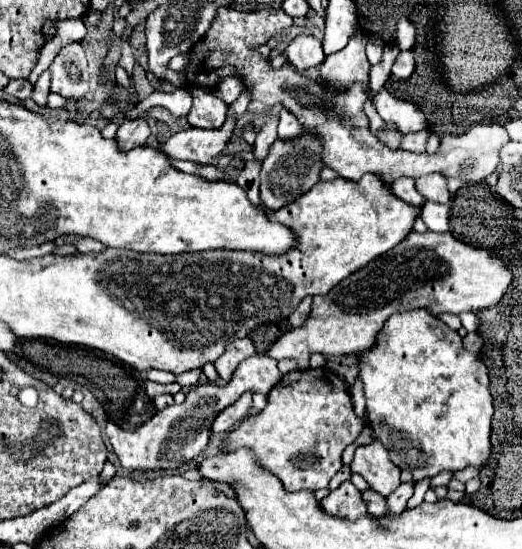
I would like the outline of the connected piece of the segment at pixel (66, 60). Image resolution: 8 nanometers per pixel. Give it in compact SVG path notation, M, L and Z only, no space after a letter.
M71 43L63 47L49 69L53 73L51 77L53 93L59 93L61 97L75 101L81 101L89 95L87 57L81 43Z

